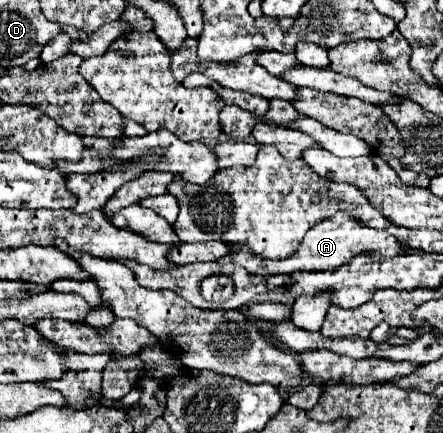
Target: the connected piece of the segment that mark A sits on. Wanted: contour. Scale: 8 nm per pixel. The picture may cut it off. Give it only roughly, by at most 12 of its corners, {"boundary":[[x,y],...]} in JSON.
{"boundary":[[348,213],[316,223],[286,261],[232,245],[222,261],[248,273],[334,271],[360,253],[392,259],[402,245]]}

